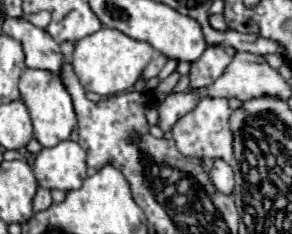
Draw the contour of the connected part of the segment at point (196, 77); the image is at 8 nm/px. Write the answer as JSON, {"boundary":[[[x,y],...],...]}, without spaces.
{"boundary":[[[208,46],[208,52],[204,52],[204,56],[190,68],[190,86],[208,86],[216,82],[216,78],[224,74],[230,62],[232,58],[224,52],[222,46]]]}

